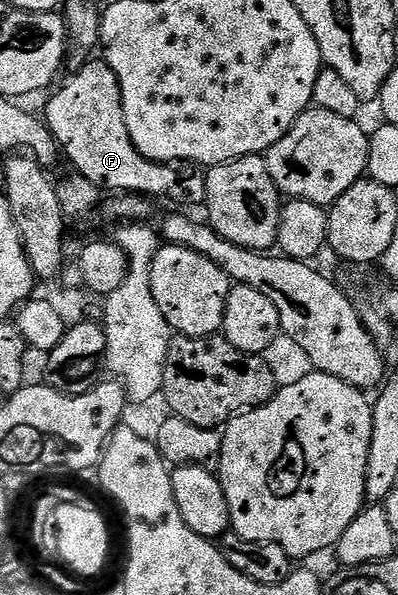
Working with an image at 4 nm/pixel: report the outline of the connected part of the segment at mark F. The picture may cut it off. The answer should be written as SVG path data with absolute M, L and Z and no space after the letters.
M92 58L70 75L67 81L62 81L63 88L54 89L55 97L47 104L45 123L55 135L55 143L65 160L75 167L78 175L107 194L164 196L179 204L202 205L206 201L207 178L196 165L183 162L176 166L171 162L150 160L133 146L133 138L129 138L125 126L121 86L106 60Z

